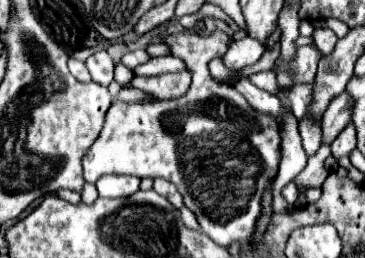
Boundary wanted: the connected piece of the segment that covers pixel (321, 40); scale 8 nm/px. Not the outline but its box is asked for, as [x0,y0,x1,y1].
[314,28,338,56]

